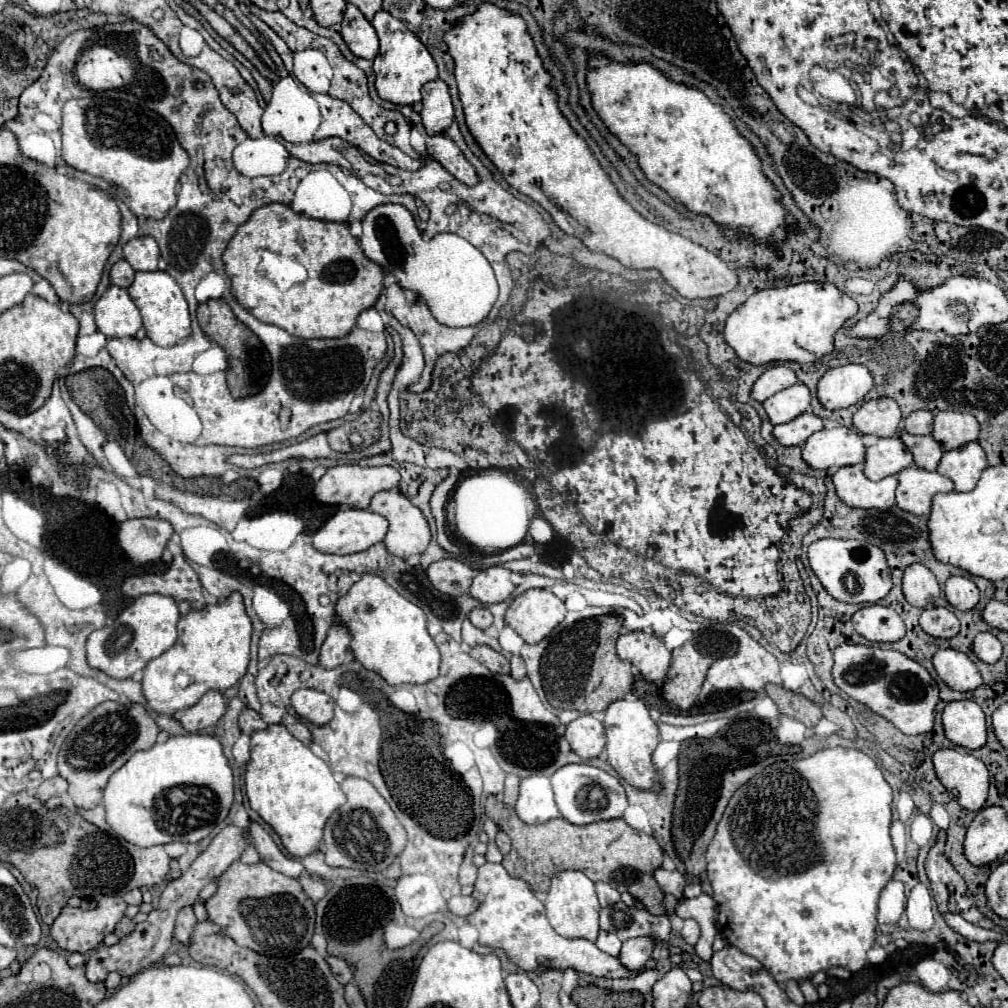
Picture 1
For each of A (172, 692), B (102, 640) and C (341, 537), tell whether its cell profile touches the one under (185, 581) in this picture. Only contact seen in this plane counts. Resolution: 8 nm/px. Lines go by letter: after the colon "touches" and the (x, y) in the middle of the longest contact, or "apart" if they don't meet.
A: touches (198, 609)
B: touches (158, 594)
C: apart

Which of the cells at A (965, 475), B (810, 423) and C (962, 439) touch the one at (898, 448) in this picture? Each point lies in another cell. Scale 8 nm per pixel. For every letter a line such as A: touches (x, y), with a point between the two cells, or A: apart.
A: apart
B: apart
C: apart

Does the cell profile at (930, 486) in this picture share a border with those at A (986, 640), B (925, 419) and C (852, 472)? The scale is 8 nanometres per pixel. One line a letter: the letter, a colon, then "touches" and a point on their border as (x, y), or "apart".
A: apart
B: apart
C: touches (896, 489)

